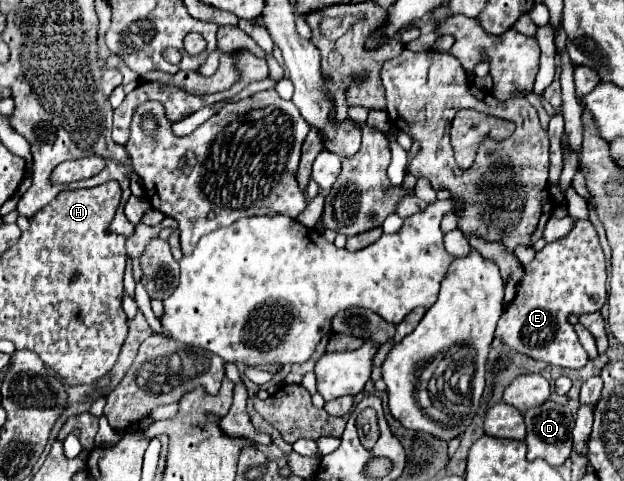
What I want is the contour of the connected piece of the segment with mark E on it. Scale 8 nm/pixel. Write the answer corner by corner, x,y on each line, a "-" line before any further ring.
574,220
572,230
536,252
536,258
528,266
520,264
516,254
502,242
488,242
476,234
466,234
466,240
478,252
494,258
504,276
506,300
496,326
496,336
502,344
546,364
582,368
588,362
588,354
578,342
568,316
596,312
606,302
606,260
592,222

